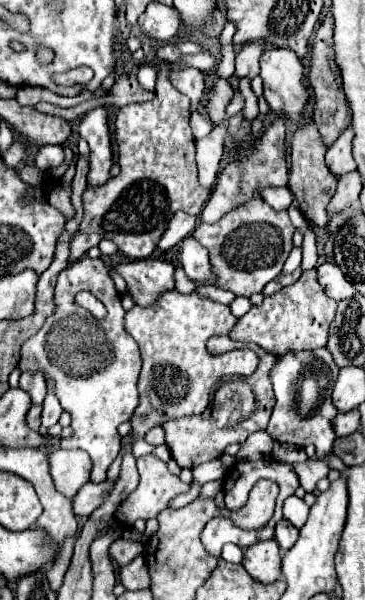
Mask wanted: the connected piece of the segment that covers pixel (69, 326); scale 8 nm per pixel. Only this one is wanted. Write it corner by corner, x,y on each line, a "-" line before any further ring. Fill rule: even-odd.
83,256
61,270
55,288
55,312
45,320
43,328
23,344
17,364
21,372
41,372
45,380
55,384
55,396
59,398
63,410
71,414
71,428
75,430
71,438
61,440
61,448
79,448
91,456
91,482
105,480
109,464
119,454
117,426
127,422
139,404
139,346
125,332
123,314
121,296
115,290
105,262
101,258
-
81,290
91,292
105,304
105,320
95,320
91,314
85,316
85,308
75,302
75,296

